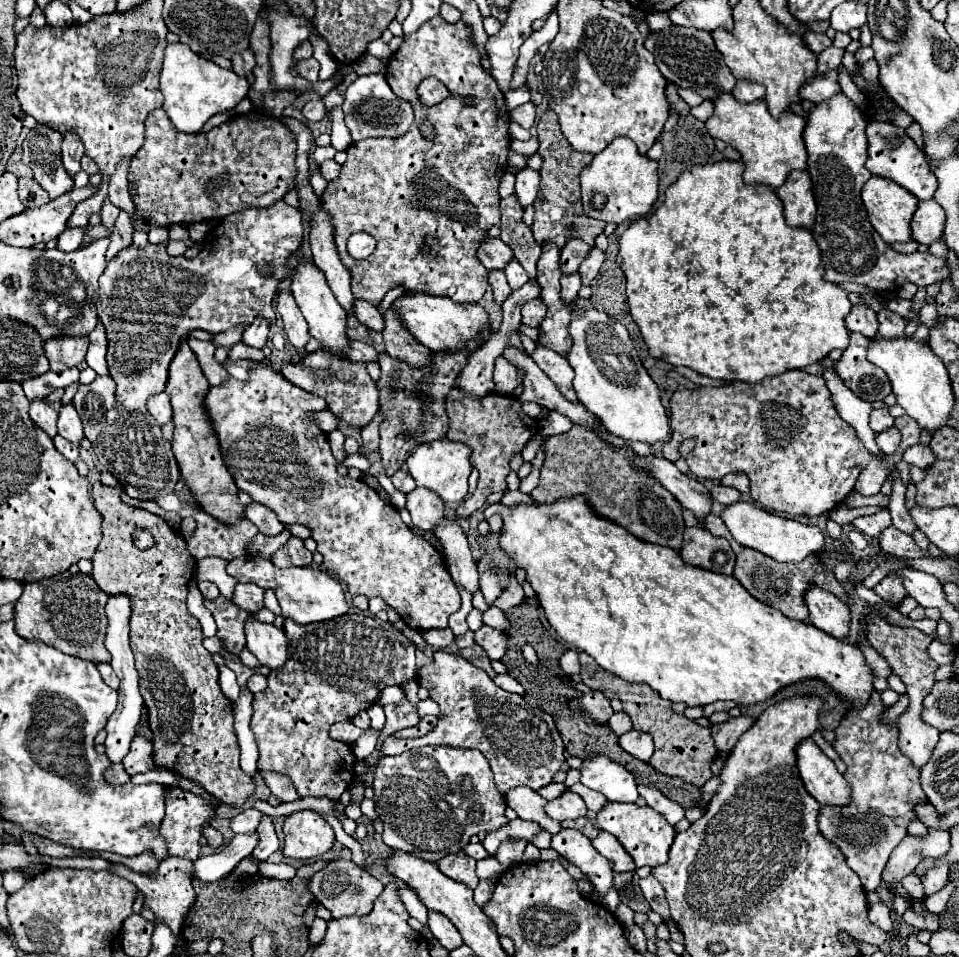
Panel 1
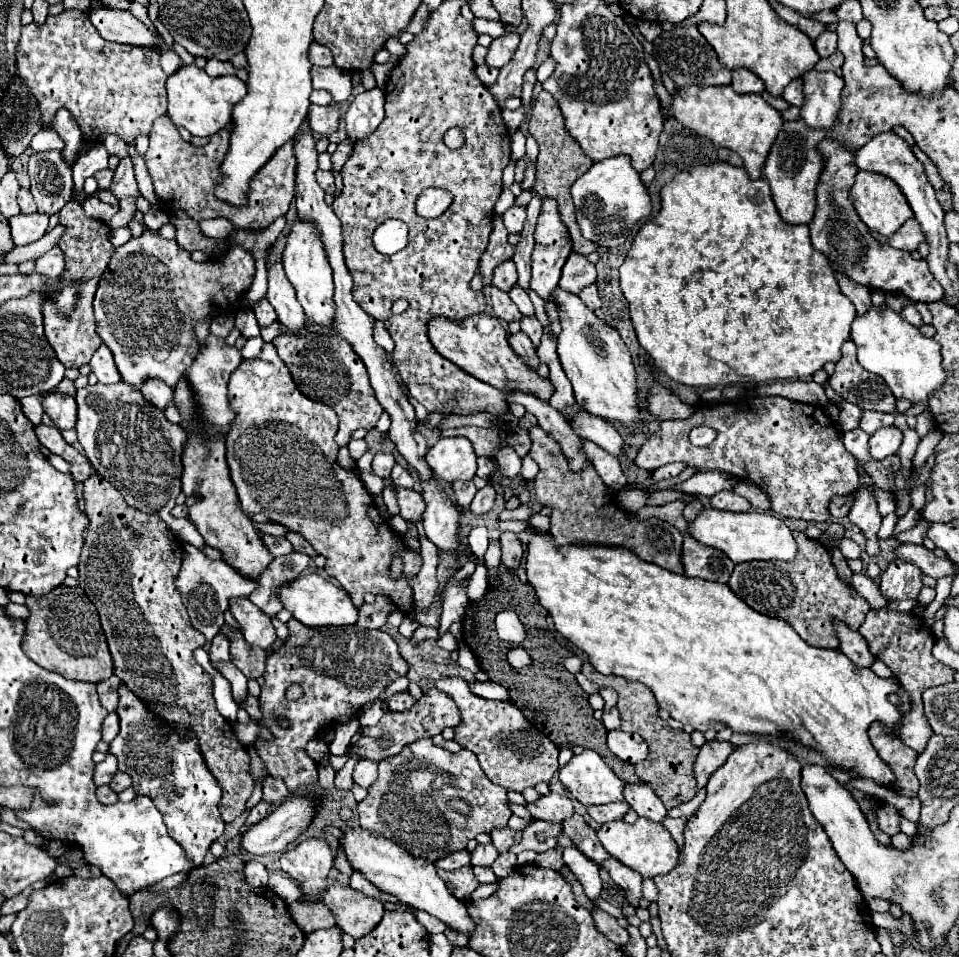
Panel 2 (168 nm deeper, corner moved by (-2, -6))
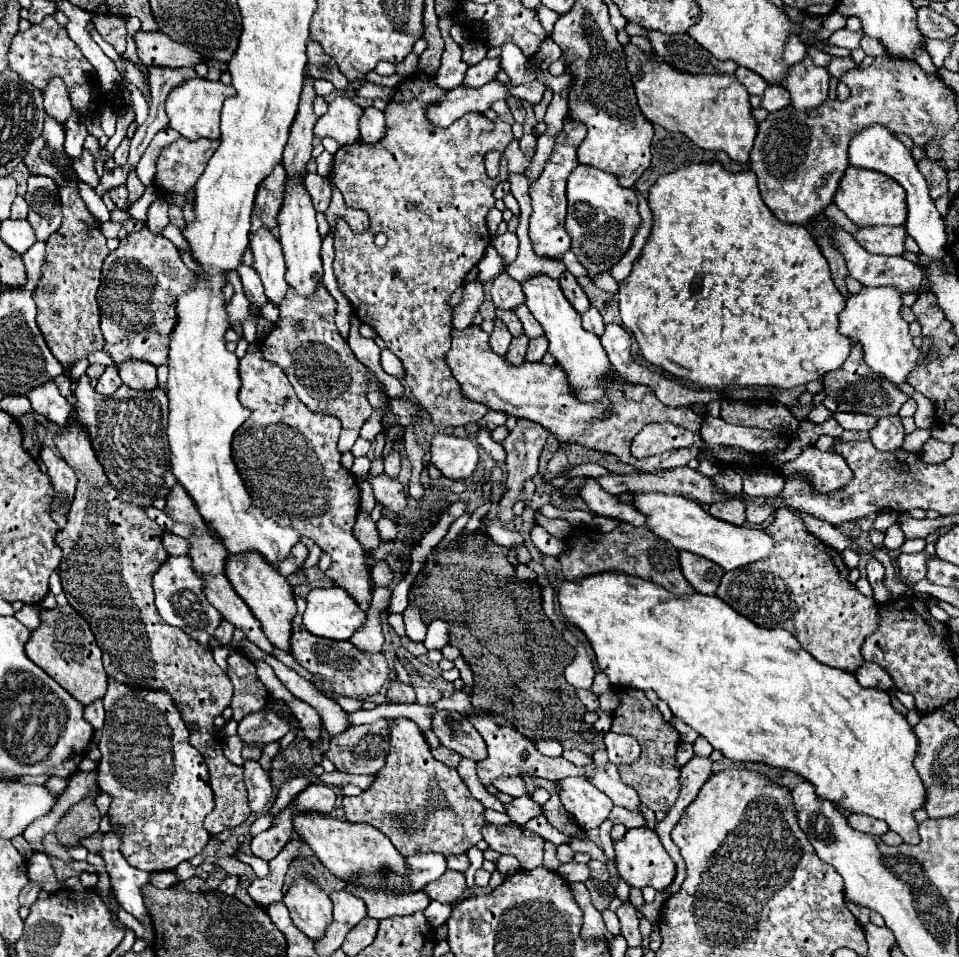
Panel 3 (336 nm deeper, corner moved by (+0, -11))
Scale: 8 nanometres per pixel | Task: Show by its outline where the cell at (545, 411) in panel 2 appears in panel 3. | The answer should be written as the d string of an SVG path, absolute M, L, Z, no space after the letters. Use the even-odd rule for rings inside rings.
M588 479L586 485L580 491L580 497L588 503L590 511L600 515L600 517L610 517L622 523L630 523L632 527L640 527L644 525L644 517L640 517L640 513L636 513L636 509L632 509L632 505L618 501L618 497L604 493L600 489L600 485L596 485L596 479Z

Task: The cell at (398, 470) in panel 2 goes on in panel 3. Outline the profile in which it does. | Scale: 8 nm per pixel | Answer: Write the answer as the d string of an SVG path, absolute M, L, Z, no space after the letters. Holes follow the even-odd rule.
M396 449L384 457L384 473L388 473L390 477L398 477L398 473L400 473L400 453Z

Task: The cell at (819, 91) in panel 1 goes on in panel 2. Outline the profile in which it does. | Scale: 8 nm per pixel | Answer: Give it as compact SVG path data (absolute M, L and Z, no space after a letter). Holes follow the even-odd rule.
M802 78L792 80L792 82L786 86L786 90L784 90L782 98L784 98L784 100L788 100L792 106L802 106L802 104L804 104L804 92L802 92L802 88L804 88Z

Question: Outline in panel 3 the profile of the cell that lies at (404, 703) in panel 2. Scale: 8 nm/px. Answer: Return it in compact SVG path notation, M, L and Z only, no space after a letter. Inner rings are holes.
M392 679L390 685L388 685L388 691L386 691L386 697L394 703L414 703L416 701L416 693L410 685L398 681L398 679Z

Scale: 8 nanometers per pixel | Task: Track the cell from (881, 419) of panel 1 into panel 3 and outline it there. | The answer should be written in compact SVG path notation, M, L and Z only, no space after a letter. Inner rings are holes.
M834 413L834 419L842 429L852 429L852 431L870 431L872 425L876 425L876 417L864 415L864 413Z

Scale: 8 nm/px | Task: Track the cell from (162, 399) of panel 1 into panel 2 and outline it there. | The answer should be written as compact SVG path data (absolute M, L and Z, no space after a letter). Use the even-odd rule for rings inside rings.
M148 380L142 388L142 394L152 406L156 406L158 410L166 410L172 404L174 390L162 384L162 380Z

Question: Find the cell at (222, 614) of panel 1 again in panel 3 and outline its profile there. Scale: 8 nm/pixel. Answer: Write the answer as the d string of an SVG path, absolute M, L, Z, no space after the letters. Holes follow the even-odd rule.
M232 653L228 657L228 667L228 677L234 683L234 697L230 703L234 717L242 719L248 713L260 711L268 703L268 691L258 679L254 663L242 653Z

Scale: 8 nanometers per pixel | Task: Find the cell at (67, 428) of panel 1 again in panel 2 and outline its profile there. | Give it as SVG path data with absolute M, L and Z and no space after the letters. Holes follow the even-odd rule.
M56 392L46 394L44 412L52 418L58 430L72 430L76 426L76 402L72 396L62 396Z

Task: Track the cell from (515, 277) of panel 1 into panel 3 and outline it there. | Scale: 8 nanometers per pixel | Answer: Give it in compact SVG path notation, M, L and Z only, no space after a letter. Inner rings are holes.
M520 305L520 309L516 309L516 315L518 315L518 319L522 321L524 333L526 333L530 339L544 337L544 329L540 329L540 323L532 317L532 313L528 313L528 307L526 307L526 305Z

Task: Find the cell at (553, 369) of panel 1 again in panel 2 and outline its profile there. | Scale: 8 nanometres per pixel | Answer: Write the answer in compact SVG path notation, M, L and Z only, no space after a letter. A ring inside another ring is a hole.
M518 332L518 334L512 334L508 338L512 350L522 358L522 360L530 360L536 356L536 346L532 344L532 340L524 334L524 332Z

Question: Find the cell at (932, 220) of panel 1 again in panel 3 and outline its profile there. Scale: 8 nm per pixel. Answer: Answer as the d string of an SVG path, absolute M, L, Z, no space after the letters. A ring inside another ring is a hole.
M876 225L876 227L860 227L852 237L874 255L902 255L904 251L904 227L888 227L888 225Z

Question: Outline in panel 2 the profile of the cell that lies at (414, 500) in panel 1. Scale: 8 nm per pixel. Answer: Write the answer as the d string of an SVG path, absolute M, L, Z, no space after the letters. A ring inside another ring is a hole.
M396 488L396 494L398 494L400 516L412 524L422 520L422 512L426 510L426 502L422 500L422 494L416 490L404 490L404 488Z

